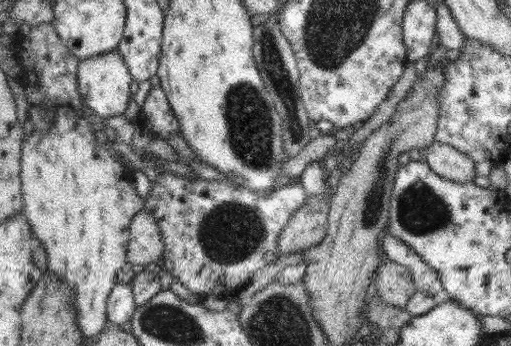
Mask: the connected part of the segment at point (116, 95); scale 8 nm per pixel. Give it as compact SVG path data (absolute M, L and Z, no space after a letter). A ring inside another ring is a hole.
M117 49L80 61L77 79L78 92L83 100L83 104L90 108L94 114L104 118L124 114L128 102L132 99L130 83L133 80L122 55Z

